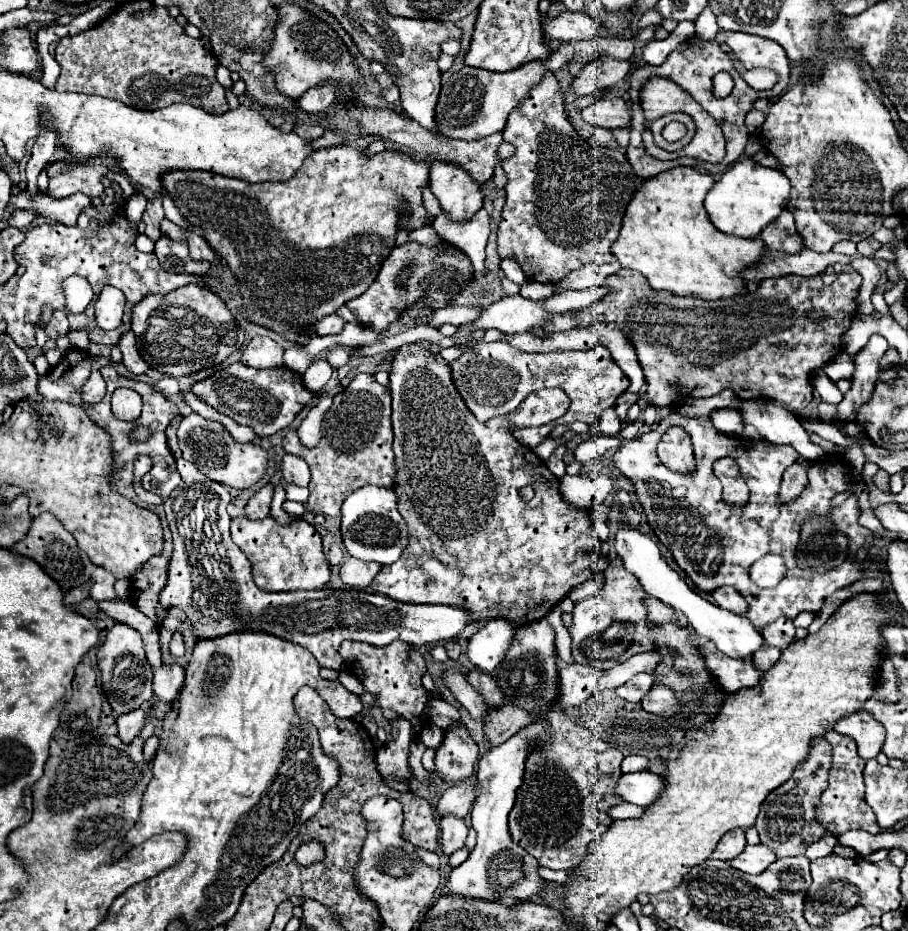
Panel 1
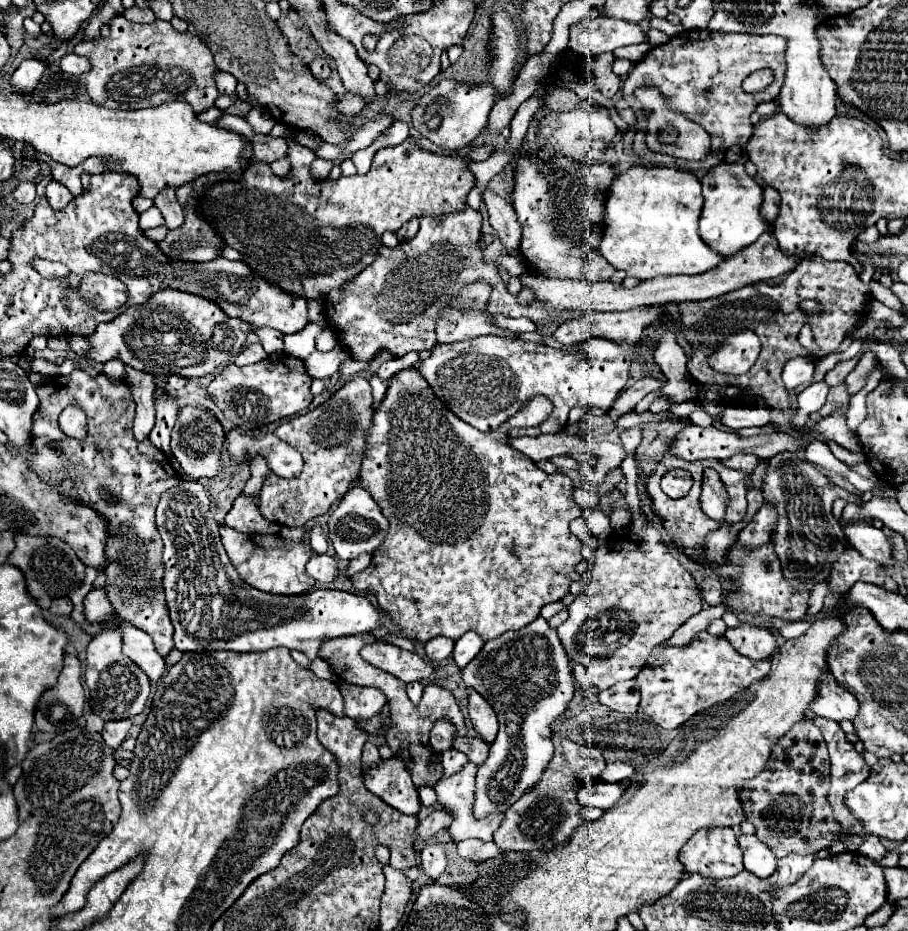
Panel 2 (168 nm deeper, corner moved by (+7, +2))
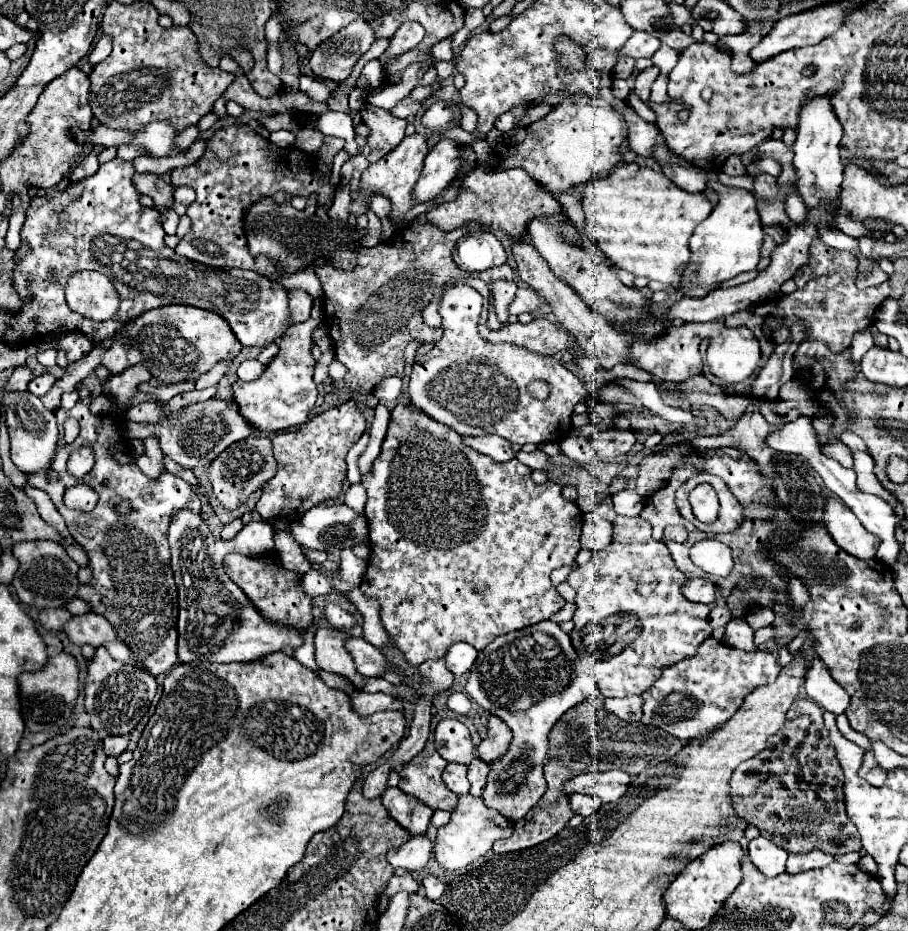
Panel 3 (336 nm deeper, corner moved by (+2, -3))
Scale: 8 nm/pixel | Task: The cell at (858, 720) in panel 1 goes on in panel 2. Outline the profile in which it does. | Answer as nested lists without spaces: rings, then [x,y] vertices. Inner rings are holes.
[[[826,673],[818,689],[818,699],[810,705],[810,709],[818,717],[834,719],[840,723],[844,719],[854,721],[854,717],[858,715],[860,703],[856,701],[854,695],[850,695],[850,691],[842,689],[832,675]]]

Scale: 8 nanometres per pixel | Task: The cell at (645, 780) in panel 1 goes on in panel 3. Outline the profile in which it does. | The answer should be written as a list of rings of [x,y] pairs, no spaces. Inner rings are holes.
[[[571,794],[569,796],[569,804],[571,804],[571,810],[575,814],[583,816],[583,818],[591,816],[591,812],[601,808],[601,800],[593,798],[593,796],[587,796],[587,794]]]

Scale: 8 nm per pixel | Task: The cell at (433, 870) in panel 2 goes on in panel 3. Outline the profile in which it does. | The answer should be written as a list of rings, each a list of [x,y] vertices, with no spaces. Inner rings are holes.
[[[427,876],[427,878],[423,880],[423,894],[425,894],[429,900],[437,900],[437,898],[443,894],[443,890],[445,890],[445,886],[443,886],[443,882],[441,882],[439,878]]]

